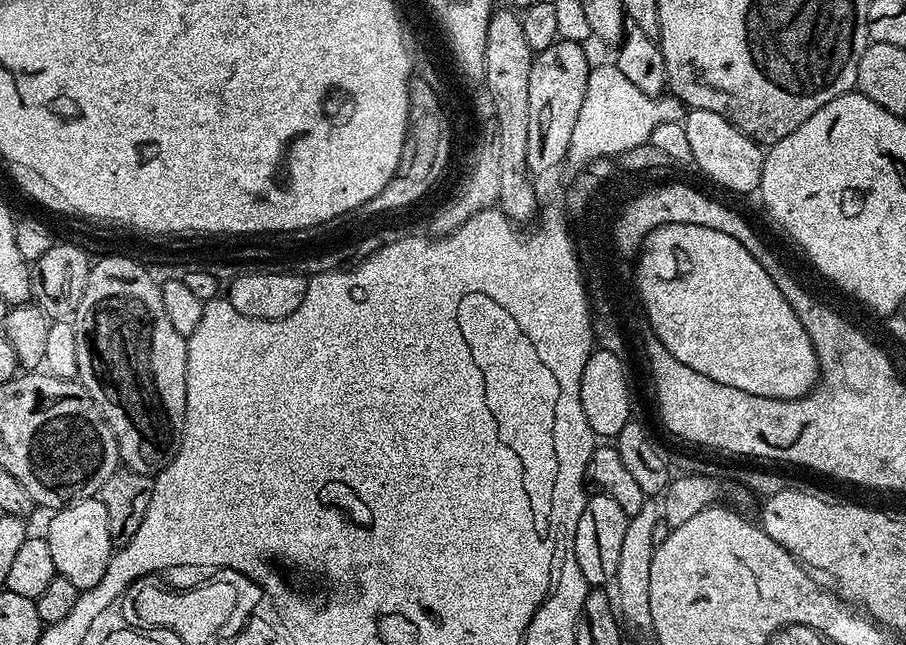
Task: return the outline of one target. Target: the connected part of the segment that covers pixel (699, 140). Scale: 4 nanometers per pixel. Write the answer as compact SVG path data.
M693 108L685 115L683 121L686 130L686 138L690 141L692 151L692 164L700 167L710 179L716 184L721 184L724 188L729 188L732 192L752 192L755 193L760 186L762 178L762 166L764 165L765 149L756 141L751 140L746 134L742 134L722 114L714 114L714 110L702 110Z

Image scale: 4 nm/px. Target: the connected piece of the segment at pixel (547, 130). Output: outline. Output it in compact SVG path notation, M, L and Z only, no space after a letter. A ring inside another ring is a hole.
M557 39L546 50L535 53L530 66L530 130L526 138L526 166L529 173L552 172L560 163L568 160L570 134L574 134L574 122L578 122L578 110L582 110L582 98L586 98L586 82L590 71L584 44Z

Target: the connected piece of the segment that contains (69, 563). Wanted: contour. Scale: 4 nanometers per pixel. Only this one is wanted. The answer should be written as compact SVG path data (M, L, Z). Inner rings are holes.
M85 498L53 511L51 516L46 539L57 576L67 578L82 590L98 586L114 551L110 542L110 526L106 522L106 506L102 506L98 498Z

